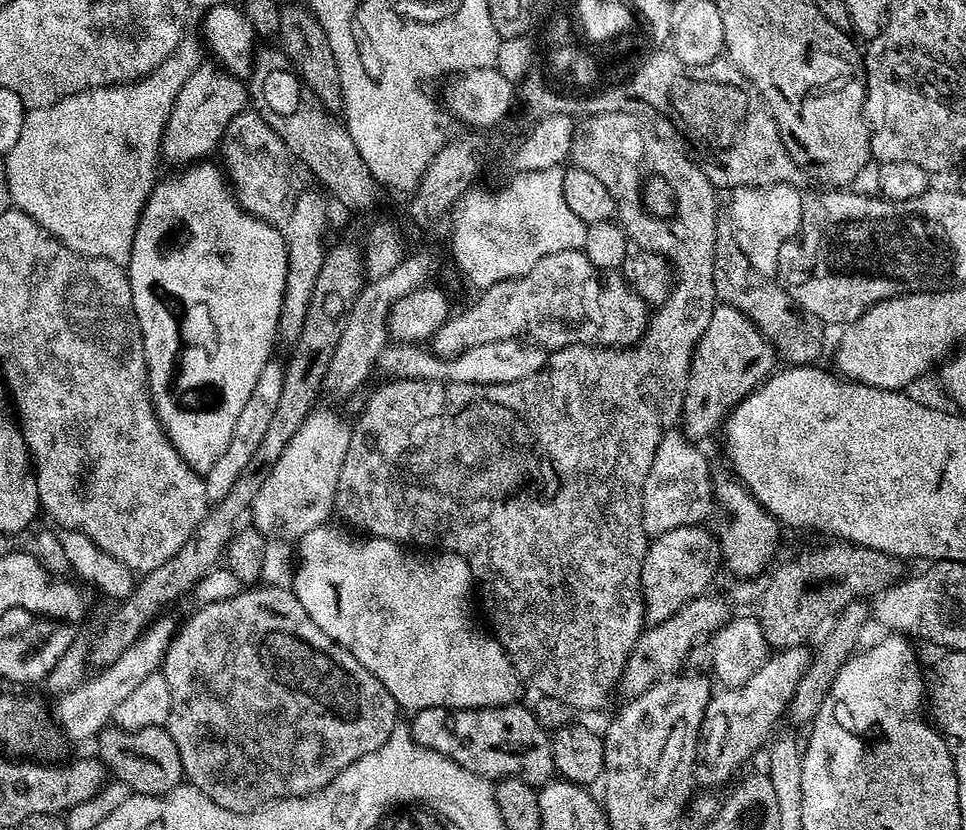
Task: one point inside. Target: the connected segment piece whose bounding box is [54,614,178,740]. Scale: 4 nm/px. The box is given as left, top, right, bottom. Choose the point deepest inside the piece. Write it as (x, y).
(86, 711)

